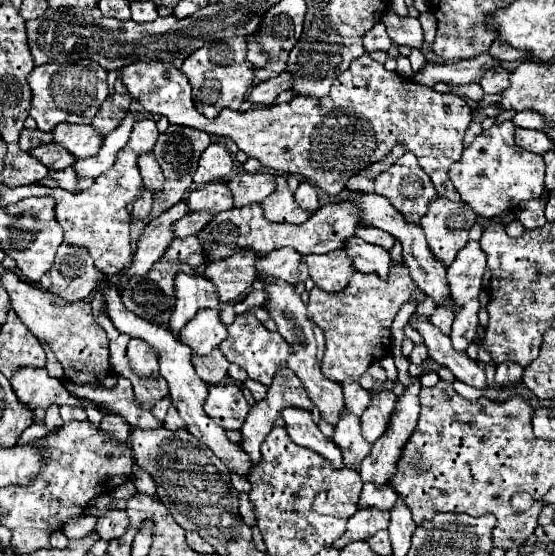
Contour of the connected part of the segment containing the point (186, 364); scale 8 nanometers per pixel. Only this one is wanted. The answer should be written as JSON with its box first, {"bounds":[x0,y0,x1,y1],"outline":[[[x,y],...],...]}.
{"bounds":[98,280,252,476],"outline":[[[100,280],[98,282],[98,288],[102,294],[104,294],[104,300],[106,300],[106,310],[108,310],[108,316],[110,320],[114,322],[114,326],[122,332],[122,334],[128,334],[130,338],[142,338],[144,342],[148,342],[150,346],[154,346],[158,350],[158,356],[160,356],[160,374],[166,378],[168,382],[168,390],[170,390],[170,396],[172,396],[172,404],[176,406],[178,414],[184,418],[186,422],[186,430],[192,432],[192,436],[196,436],[204,446],[208,446],[226,466],[230,472],[238,474],[238,476],[244,476],[252,470],[252,462],[248,458],[248,454],[244,454],[242,446],[240,444],[234,444],[228,440],[224,428],[216,426],[206,414],[204,414],[204,398],[208,396],[208,384],[202,382],[202,378],[194,372],[194,366],[192,366],[192,354],[190,354],[190,348],[176,342],[174,334],[162,326],[154,326],[150,322],[144,322],[142,318],[138,318],[136,314],[132,314],[130,310],[124,308],[122,300],[120,300],[120,294],[114,286],[110,286],[108,282]]]}

